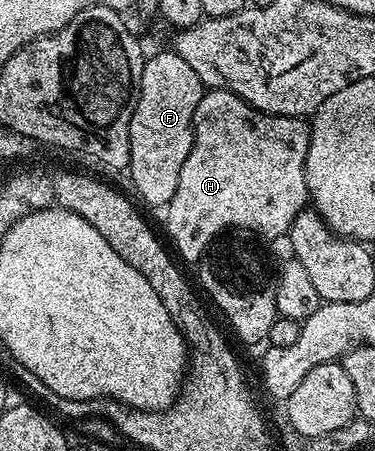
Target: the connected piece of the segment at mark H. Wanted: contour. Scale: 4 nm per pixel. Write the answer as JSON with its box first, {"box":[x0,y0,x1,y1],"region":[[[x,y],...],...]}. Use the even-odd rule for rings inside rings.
{"box":[165,87,311,263],"region":[[[226,87],[207,89],[201,103],[197,103],[195,138],[189,159],[185,159],[185,167],[181,167],[181,179],[177,179],[173,199],[165,207],[167,233],[173,249],[175,244],[174,252],[191,263],[198,262],[220,234],[243,231],[239,229],[248,229],[259,237],[286,238],[293,227],[293,219],[297,219],[309,201],[305,159],[310,146],[311,127],[304,118],[262,113]]]}

